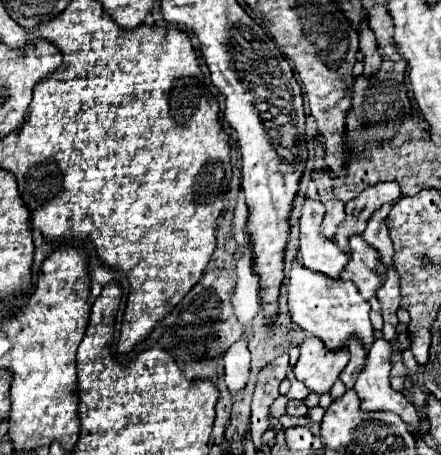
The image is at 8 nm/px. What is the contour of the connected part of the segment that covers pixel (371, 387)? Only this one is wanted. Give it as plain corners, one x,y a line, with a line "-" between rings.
383,338
375,340
367,354
367,362
359,380
355,384
355,392
361,398
361,410
365,412
395,412
407,424
419,424
419,416
413,404
405,400
403,394
397,394
389,386
389,342

